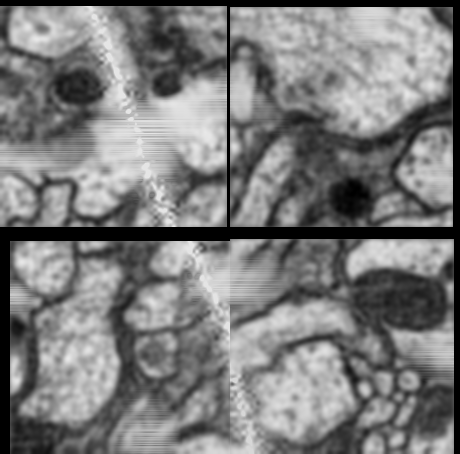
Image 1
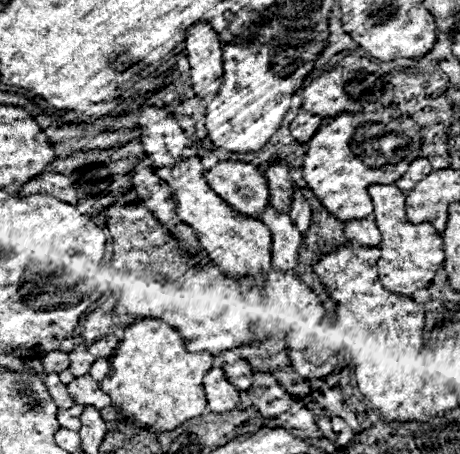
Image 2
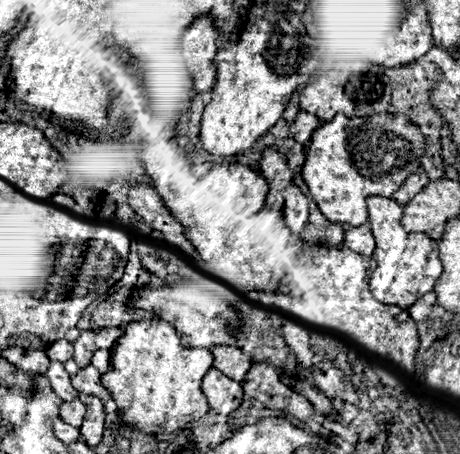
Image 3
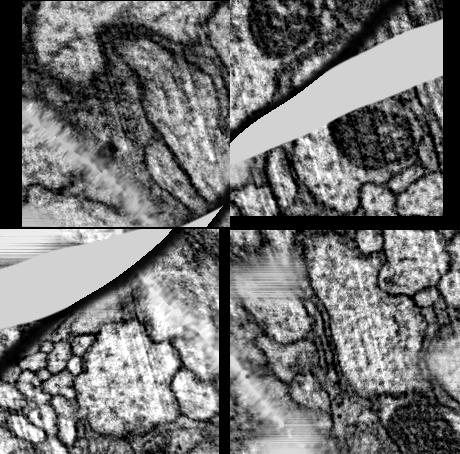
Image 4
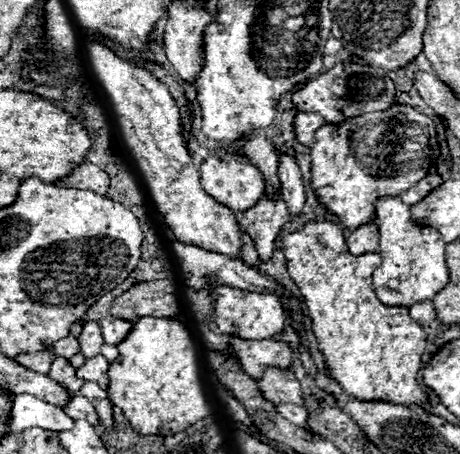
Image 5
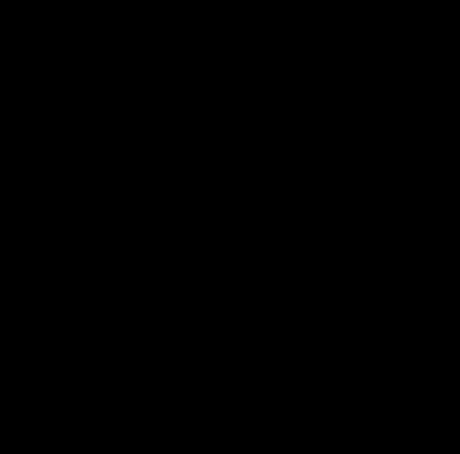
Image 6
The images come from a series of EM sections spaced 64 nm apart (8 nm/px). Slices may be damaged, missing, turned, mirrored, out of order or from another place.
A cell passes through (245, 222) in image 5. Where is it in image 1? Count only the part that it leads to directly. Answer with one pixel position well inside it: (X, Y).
(166, 264)

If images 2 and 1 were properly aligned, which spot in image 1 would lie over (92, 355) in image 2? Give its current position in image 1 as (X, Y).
(373, 373)

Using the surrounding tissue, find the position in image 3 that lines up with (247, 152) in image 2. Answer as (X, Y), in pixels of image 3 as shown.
(243, 159)

